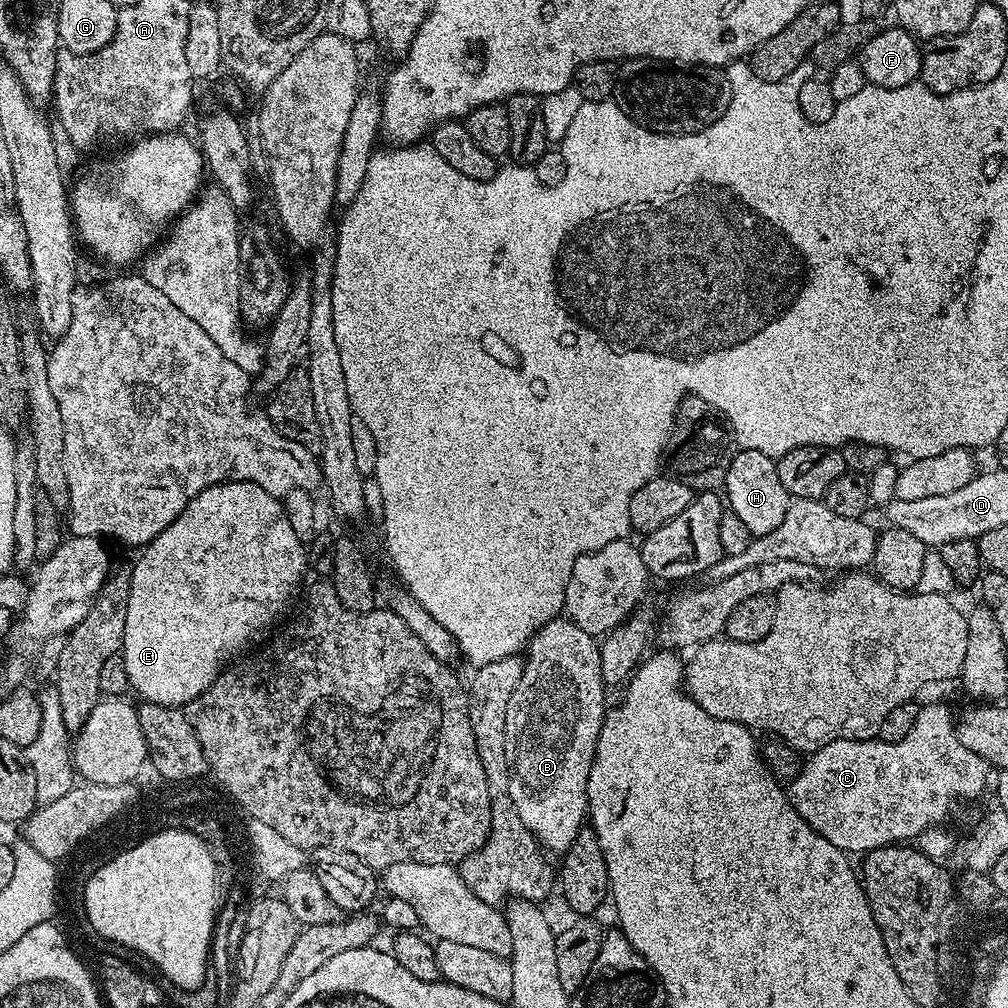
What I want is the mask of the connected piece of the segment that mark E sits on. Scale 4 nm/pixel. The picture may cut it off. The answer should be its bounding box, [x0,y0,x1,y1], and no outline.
[122,480,310,708]

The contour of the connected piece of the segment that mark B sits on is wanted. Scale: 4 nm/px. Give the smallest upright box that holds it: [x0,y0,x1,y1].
[504,618,606,854]

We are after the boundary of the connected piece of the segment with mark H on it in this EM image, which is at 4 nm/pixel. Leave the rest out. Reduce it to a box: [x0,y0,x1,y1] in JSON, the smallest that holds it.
[722,448,790,537]

